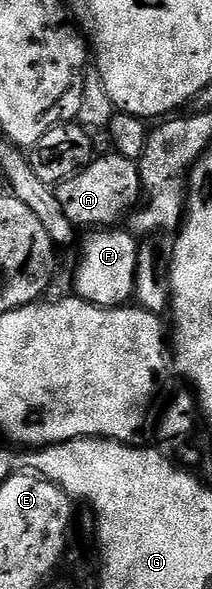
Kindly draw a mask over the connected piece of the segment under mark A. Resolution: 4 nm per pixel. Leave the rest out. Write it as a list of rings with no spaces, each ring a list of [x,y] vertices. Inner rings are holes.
[[[115,153],[96,155],[77,175],[55,184],[54,190],[58,205],[62,207],[62,213],[70,217],[73,227],[112,229],[119,224],[116,222],[120,218],[121,222],[139,204],[142,198],[140,168],[137,160],[128,159],[125,155]]]

